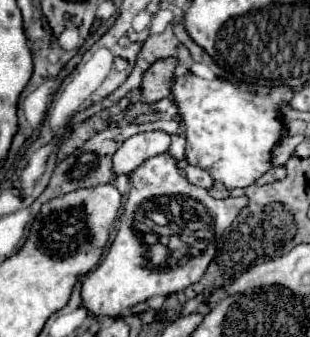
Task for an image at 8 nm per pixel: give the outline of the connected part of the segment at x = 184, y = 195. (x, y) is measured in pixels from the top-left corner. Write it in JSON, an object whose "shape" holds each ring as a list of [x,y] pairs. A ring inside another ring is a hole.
{"shape":[[[167,153],[145,161],[131,175],[131,181],[133,187],[125,203],[123,219],[119,219],[117,237],[103,263],[83,277],[81,307],[93,317],[119,317],[135,303],[155,295],[171,295],[197,283],[217,251],[215,237],[221,237],[247,205],[245,195],[213,199],[207,189],[191,185],[185,175],[177,171],[175,159]],[[203,207],[207,215],[203,215]],[[135,227],[157,227],[157,241],[167,247],[165,261],[159,265],[149,263],[145,233],[137,233]]]}

